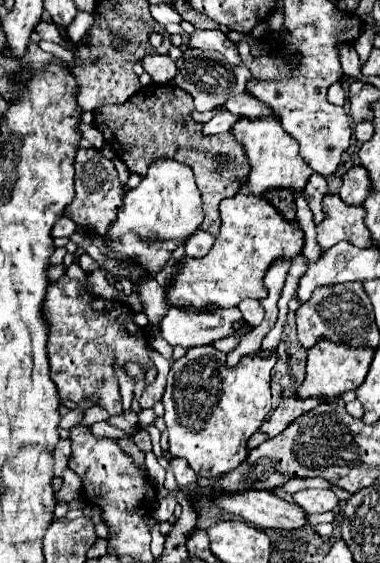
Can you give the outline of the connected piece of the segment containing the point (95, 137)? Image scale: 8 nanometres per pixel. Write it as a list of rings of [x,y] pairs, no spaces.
[[[80,124],[80,134],[88,140],[88,142],[92,142],[92,146],[96,146],[96,148],[102,148],[102,144],[104,144],[104,138],[102,138],[102,134],[92,126],[92,124]]]

